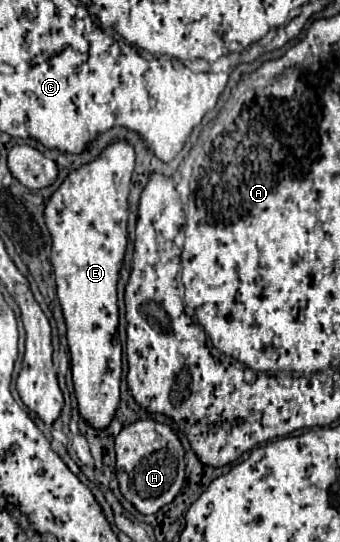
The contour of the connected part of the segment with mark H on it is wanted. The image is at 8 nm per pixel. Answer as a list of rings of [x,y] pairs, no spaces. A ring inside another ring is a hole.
[[[151,418],[127,424],[115,438],[115,452],[117,452],[117,480],[121,494],[141,514],[155,514],[159,508],[169,504],[183,488],[185,450],[171,426]]]

